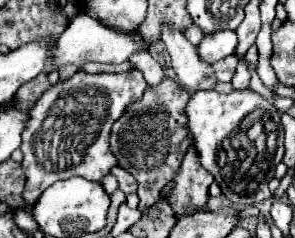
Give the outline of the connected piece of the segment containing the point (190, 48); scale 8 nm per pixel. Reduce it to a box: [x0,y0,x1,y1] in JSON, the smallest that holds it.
[160,24,216,90]

